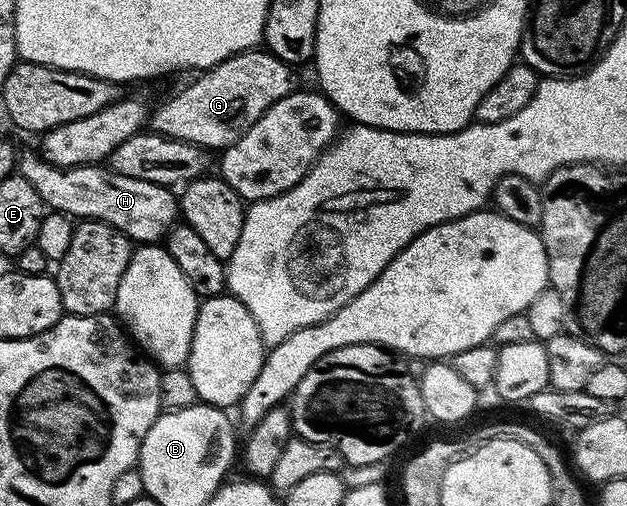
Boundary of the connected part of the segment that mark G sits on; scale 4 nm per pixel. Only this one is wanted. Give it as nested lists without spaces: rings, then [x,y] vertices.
[[[249,50],[226,58],[213,68],[201,71],[193,84],[188,84],[165,104],[153,107],[150,128],[159,136],[169,136],[182,142],[197,144],[205,150],[229,148],[274,102],[294,91],[293,65],[279,60],[267,50]]]

